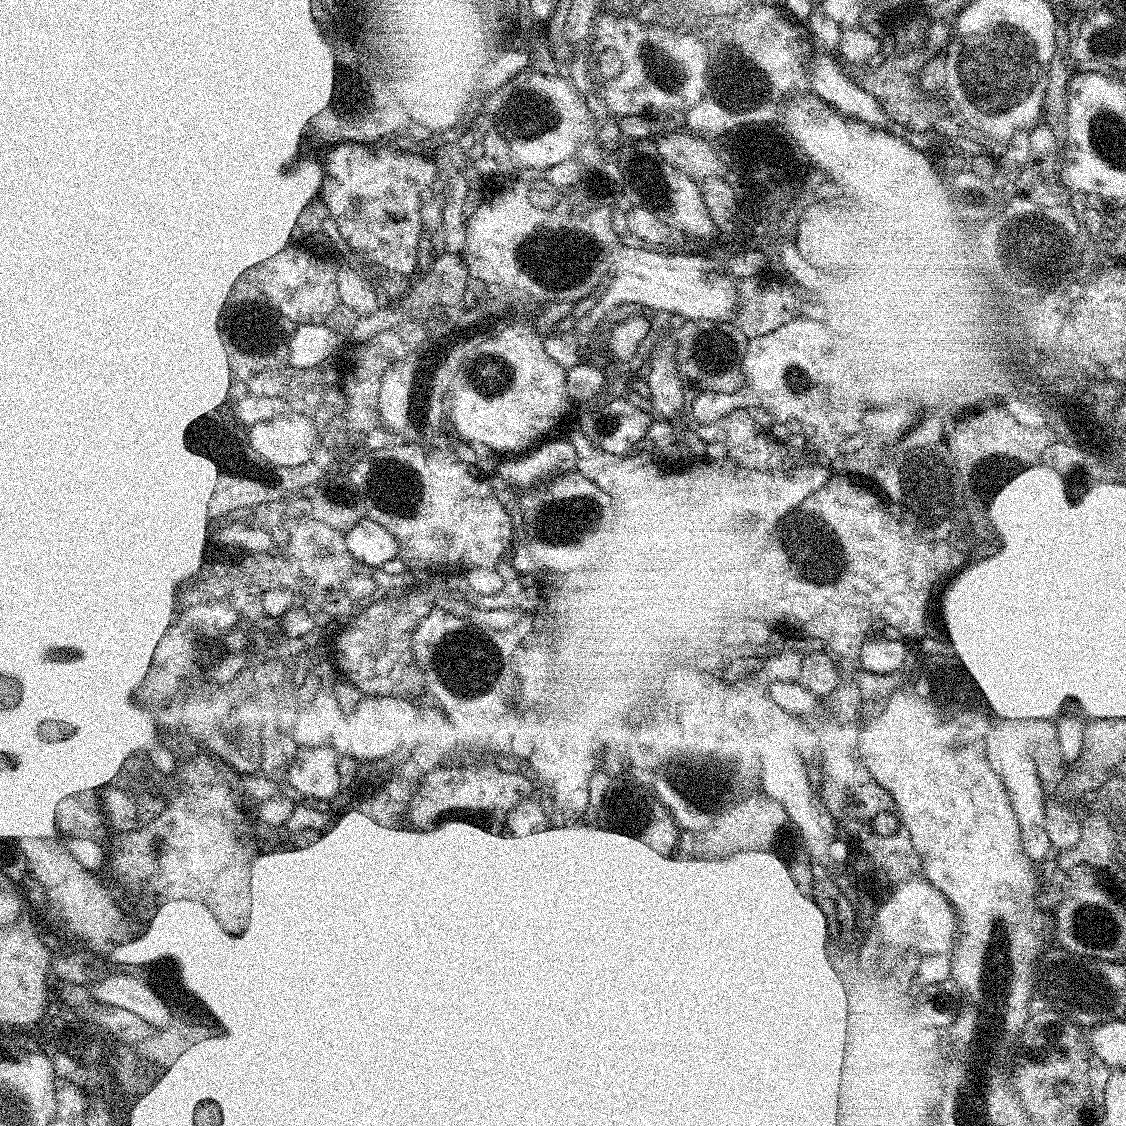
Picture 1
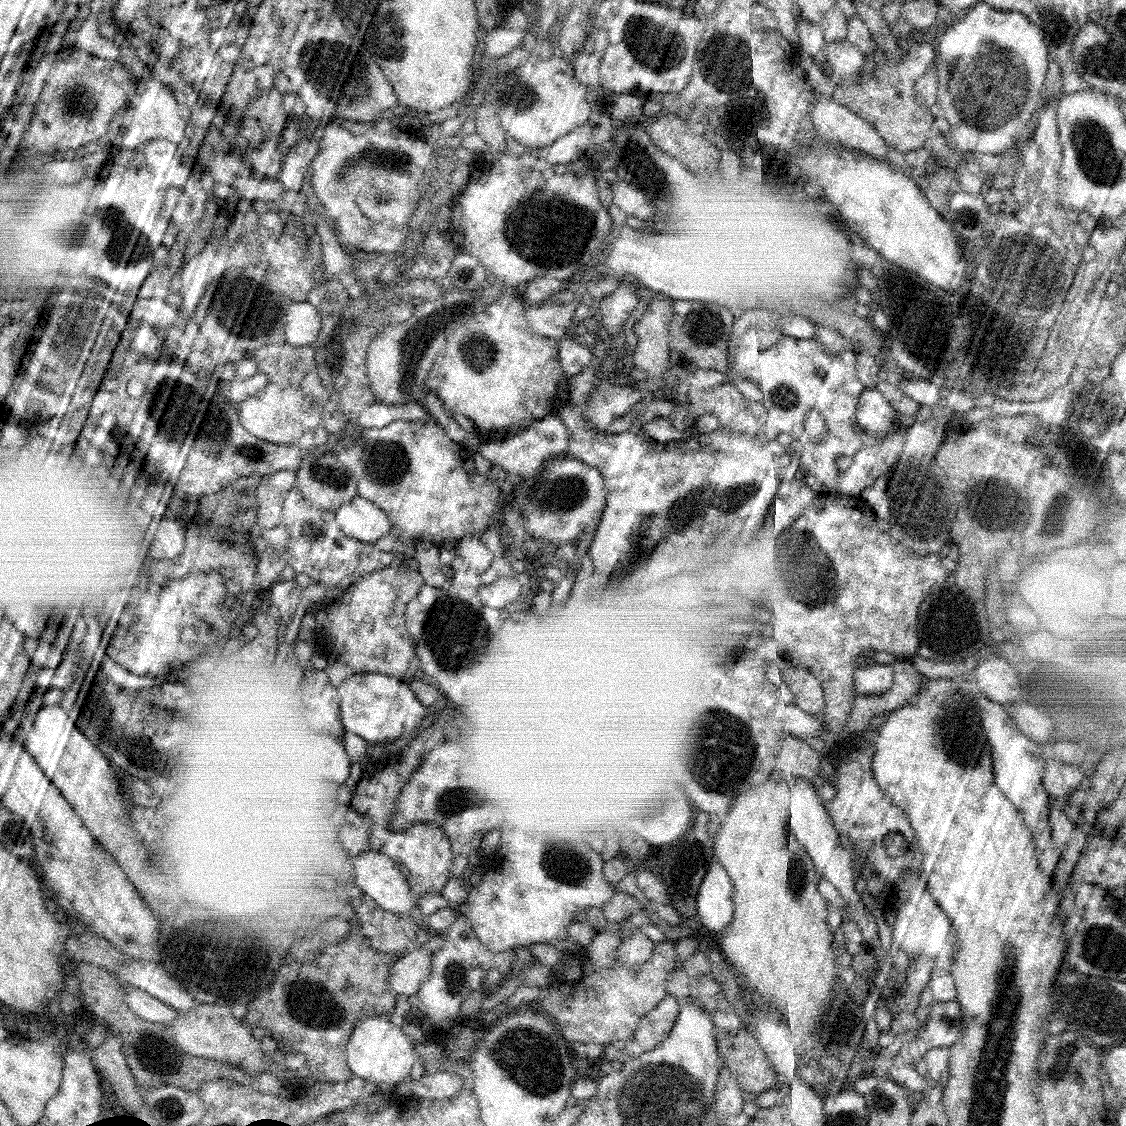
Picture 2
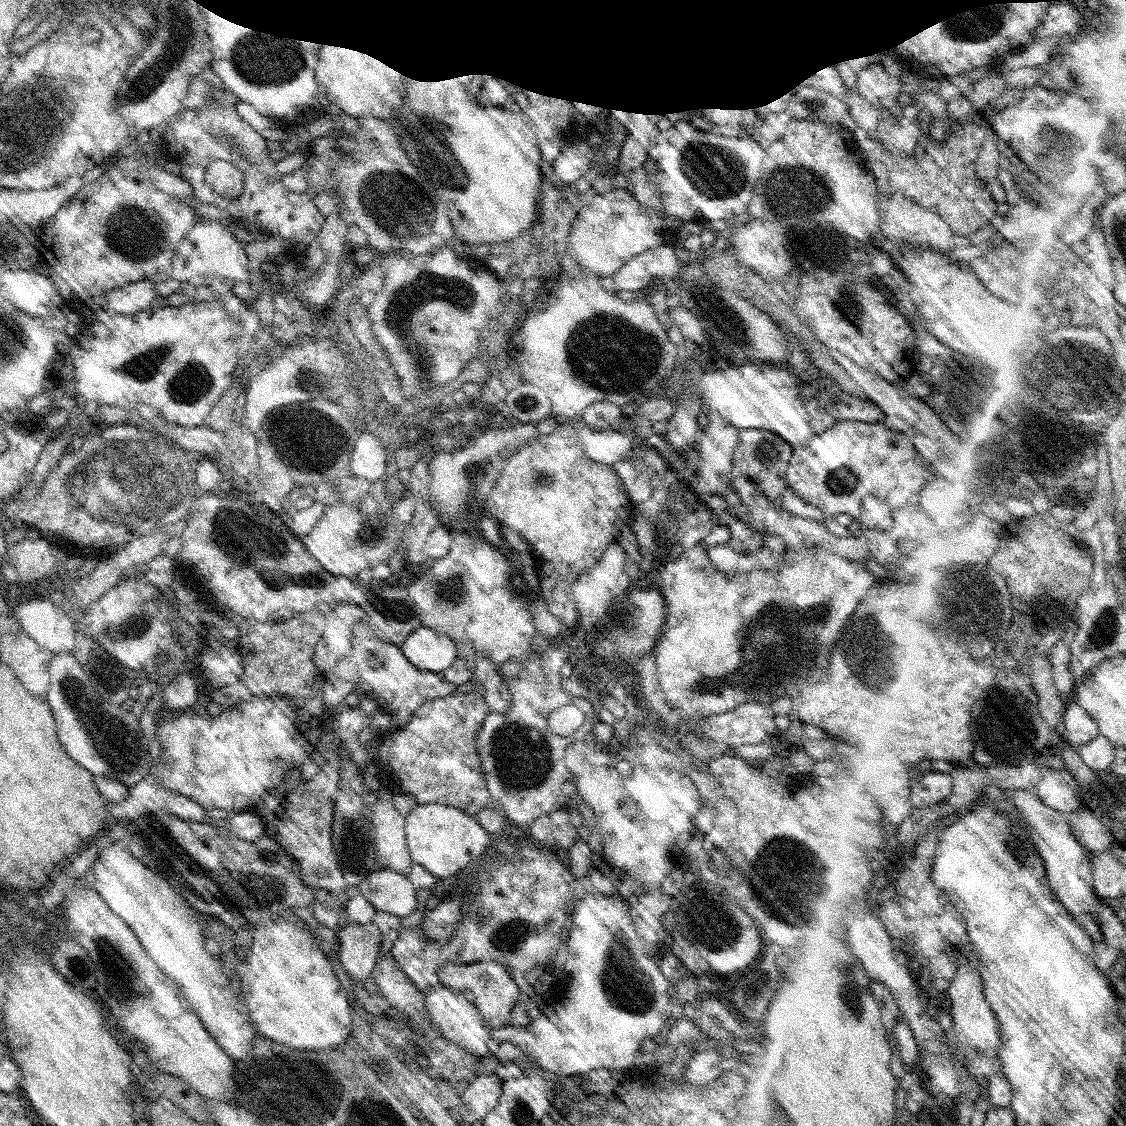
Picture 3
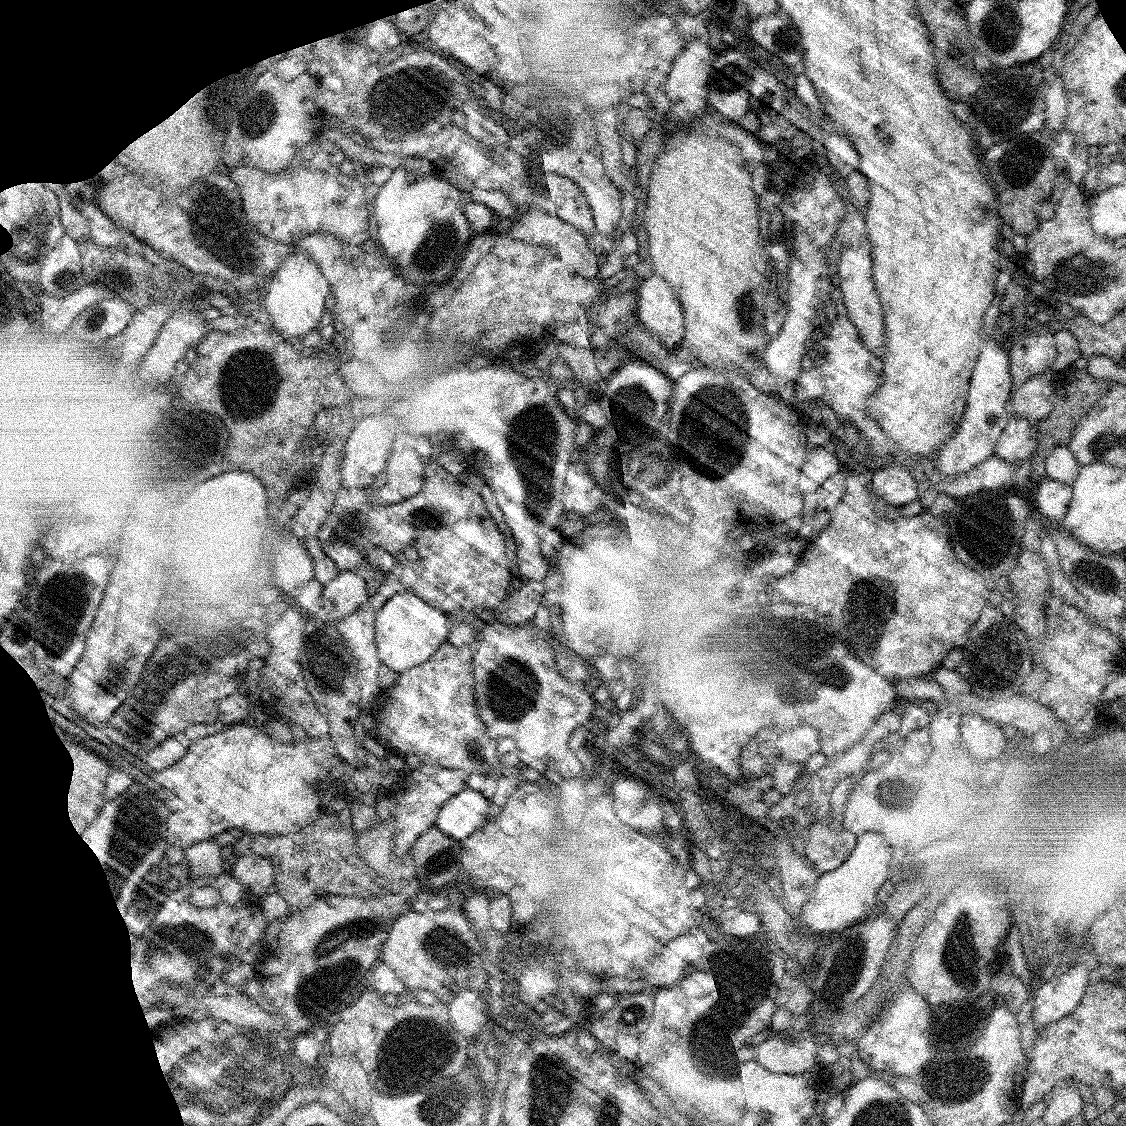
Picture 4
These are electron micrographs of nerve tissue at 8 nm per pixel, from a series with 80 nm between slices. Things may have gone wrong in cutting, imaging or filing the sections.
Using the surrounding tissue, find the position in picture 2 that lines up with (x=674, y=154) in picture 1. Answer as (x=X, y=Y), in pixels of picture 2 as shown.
(x=663, y=133)

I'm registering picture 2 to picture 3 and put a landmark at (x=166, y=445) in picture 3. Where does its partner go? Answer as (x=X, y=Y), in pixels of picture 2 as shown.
(x=104, y=312)

